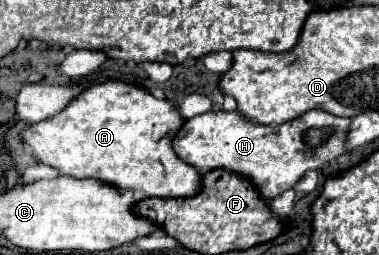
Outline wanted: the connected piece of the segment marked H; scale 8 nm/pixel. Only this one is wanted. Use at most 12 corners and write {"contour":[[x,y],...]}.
{"contour":[[235,112],[183,122],[173,152],[271,200],[345,152],[351,118],[279,126]]}

